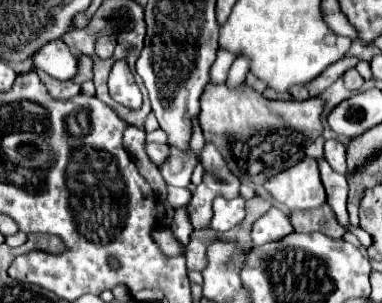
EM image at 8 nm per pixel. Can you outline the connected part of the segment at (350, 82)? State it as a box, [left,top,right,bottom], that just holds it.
[342,68,364,90]

